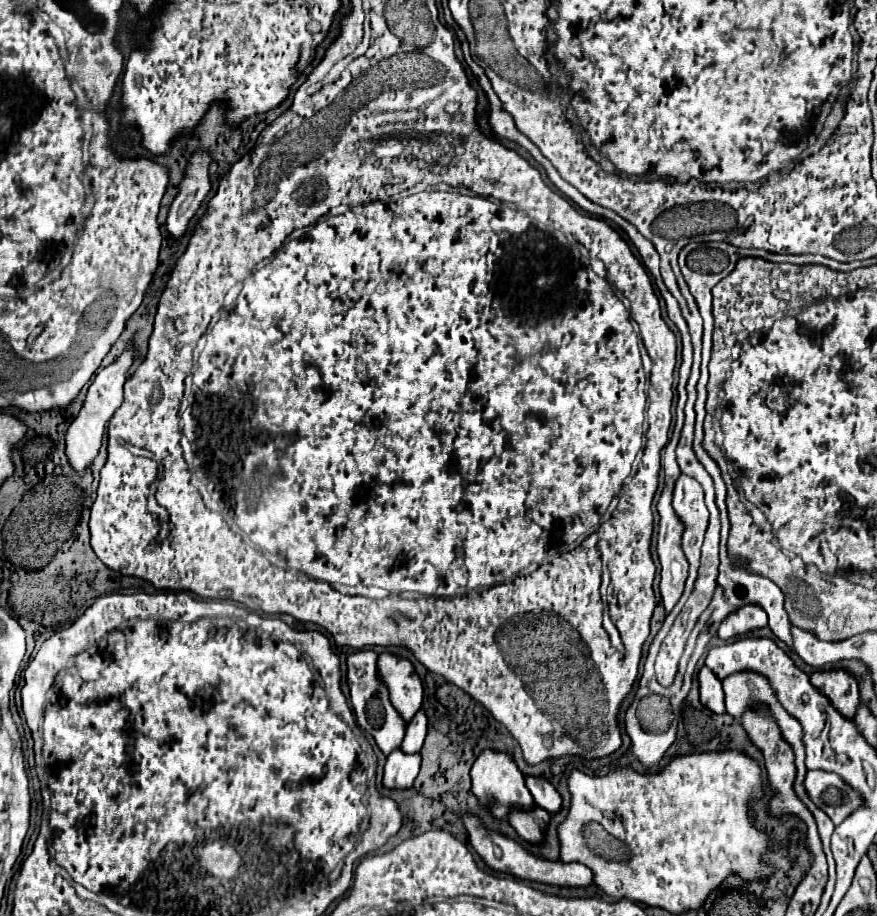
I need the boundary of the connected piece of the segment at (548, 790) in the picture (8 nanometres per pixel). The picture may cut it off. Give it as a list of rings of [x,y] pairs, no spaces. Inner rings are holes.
[[[527,776],[525,782],[527,782],[527,788],[533,794],[535,804],[539,808],[543,808],[551,814],[557,814],[561,810],[563,800],[551,782],[547,782],[545,778],[533,778],[533,776]]]

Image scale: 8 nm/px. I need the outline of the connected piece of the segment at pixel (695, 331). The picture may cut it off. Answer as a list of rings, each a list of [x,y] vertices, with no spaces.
[[[691,312],[691,318],[685,318],[689,324],[689,332],[691,332],[691,340],[693,340],[693,368],[699,368],[701,364],[701,334],[703,334],[703,320],[697,316],[695,312]]]

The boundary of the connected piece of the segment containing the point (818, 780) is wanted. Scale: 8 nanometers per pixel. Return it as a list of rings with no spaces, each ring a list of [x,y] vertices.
[[[809,770],[803,782],[809,798],[821,808],[833,824],[841,824],[855,808],[861,806],[861,798],[853,792],[837,774],[829,774],[825,770]]]

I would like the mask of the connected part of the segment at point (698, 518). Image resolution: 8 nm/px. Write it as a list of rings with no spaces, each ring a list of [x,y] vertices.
[[[679,476],[675,482],[671,506],[685,526],[683,536],[681,536],[681,548],[689,562],[689,578],[687,578],[685,594],[683,594],[683,600],[687,600],[687,596],[693,588],[693,582],[695,582],[699,552],[701,552],[701,544],[703,544],[707,520],[709,520],[709,512],[703,502],[701,484],[697,484],[697,480],[693,480],[689,476]]]

